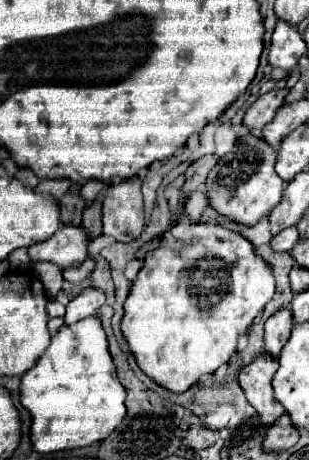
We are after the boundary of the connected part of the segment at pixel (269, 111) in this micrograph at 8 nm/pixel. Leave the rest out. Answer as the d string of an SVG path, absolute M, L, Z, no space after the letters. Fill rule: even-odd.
M274 89L274 91L268 91L266 95L258 97L246 111L242 123L248 127L248 129L262 129L274 115L276 111L284 105L284 97L286 97L288 89Z

